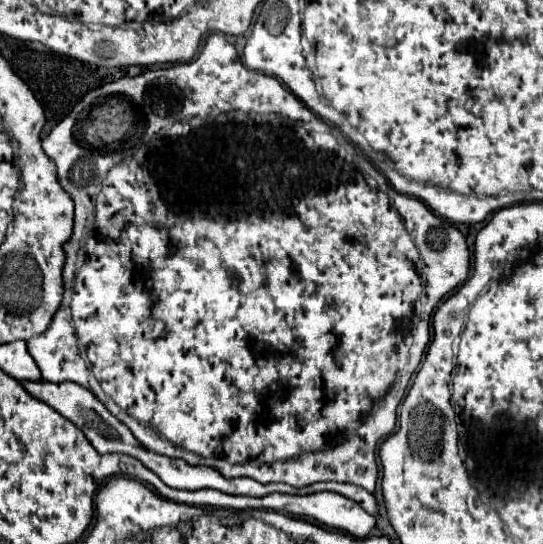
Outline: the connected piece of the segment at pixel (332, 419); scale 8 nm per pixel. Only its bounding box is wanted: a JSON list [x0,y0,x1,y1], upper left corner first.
[26,33,470,493]

